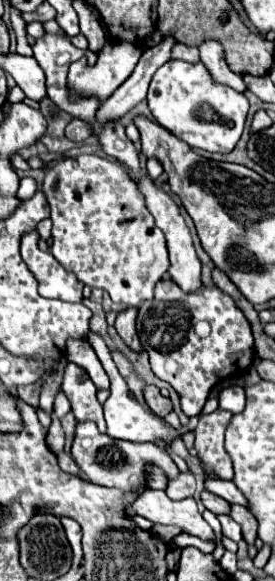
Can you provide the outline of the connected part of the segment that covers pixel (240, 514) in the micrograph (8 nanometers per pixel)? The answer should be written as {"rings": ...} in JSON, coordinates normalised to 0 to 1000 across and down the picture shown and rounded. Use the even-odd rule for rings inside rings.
{"rings":[[[840,869],[840,883],[833,883],[884,910],[884,928],[898,931],[898,938],[920,938],[935,928],[935,897],[913,886],[913,880],[884,869]]]}

